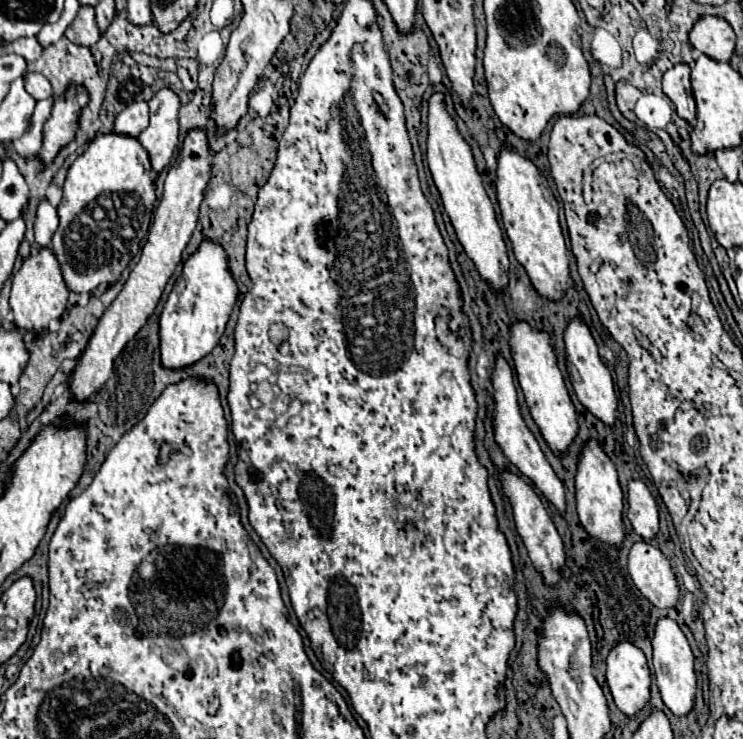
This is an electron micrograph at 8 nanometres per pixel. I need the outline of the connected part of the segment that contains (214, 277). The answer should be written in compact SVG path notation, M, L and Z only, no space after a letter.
M204 240L200 248L184 262L182 276L176 280L160 316L160 360L164 368L184 370L208 356L220 336L238 298L238 288L230 276L224 250Z

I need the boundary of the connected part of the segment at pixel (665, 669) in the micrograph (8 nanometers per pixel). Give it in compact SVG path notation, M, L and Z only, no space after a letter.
M660 618L654 632L652 646L654 646L656 684L658 684L662 702L674 716L684 718L692 712L696 704L696 672L694 672L694 654L690 650L690 644L672 618Z

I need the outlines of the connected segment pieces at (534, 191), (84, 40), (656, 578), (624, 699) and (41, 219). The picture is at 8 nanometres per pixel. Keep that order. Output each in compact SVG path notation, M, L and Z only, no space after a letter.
M504 148L498 156L498 206L516 260L526 268L534 290L550 302L560 302L570 288L570 262L558 222L558 202L544 174L520 154Z
M80 6L74 22L66 28L66 38L80 46L94 46L100 40L100 30L92 6Z
M636 542L628 556L628 572L642 592L656 608L674 608L678 604L680 588L668 558L648 542Z
M620 642L606 658L606 680L618 710L636 716L650 702L650 670L646 656L630 642Z
M48 200L40 202L38 212L36 212L36 224L34 224L34 234L36 234L36 248L46 248L52 242L52 236L58 228L58 216L56 208L50 206Z

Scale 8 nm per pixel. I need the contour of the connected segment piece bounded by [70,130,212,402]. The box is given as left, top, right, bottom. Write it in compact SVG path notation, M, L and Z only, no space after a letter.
M190 130L182 144L176 164L170 168L170 172L166 176L164 196L160 200L154 222L150 226L150 234L142 248L142 256L140 256L136 268L130 272L130 278L126 280L122 292L104 310L84 354L78 358L78 364L70 378L72 400L86 402L94 394L98 394L98 390L102 390L102 386L106 384L106 380L112 374L112 366L114 366L114 360L118 358L118 354L124 350L124 346L136 336L136 332L148 322L150 314L156 310L158 300L166 288L166 282L170 280L176 266L180 264L182 252L196 228L202 192L210 178L210 162L212 162L212 156L208 152L206 134L202 130Z

